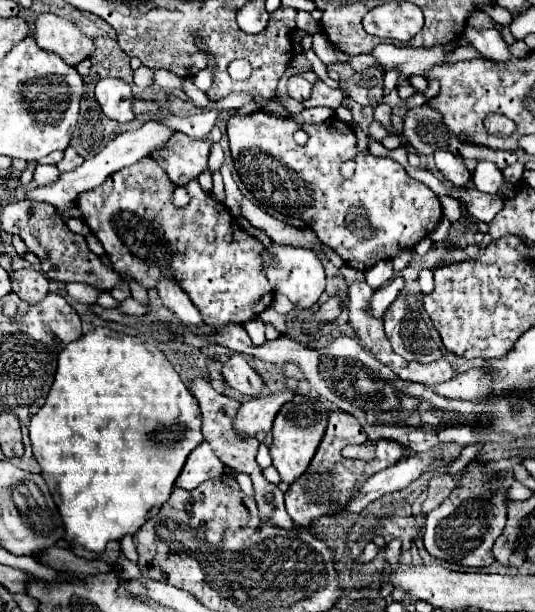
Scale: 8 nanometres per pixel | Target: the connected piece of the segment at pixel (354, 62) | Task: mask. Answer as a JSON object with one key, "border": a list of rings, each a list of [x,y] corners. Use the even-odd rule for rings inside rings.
{"border":[[[368,54],[353,56],[349,60],[349,65],[356,72],[359,72],[372,66],[378,68],[378,70],[380,70],[381,72],[384,71],[384,69],[380,66],[380,64],[378,64],[378,61]]]}

